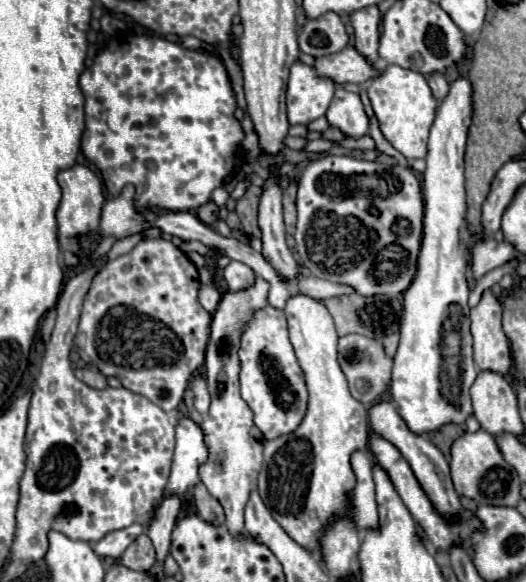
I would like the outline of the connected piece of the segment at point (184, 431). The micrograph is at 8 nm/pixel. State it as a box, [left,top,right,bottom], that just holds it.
[166,418,208,496]

